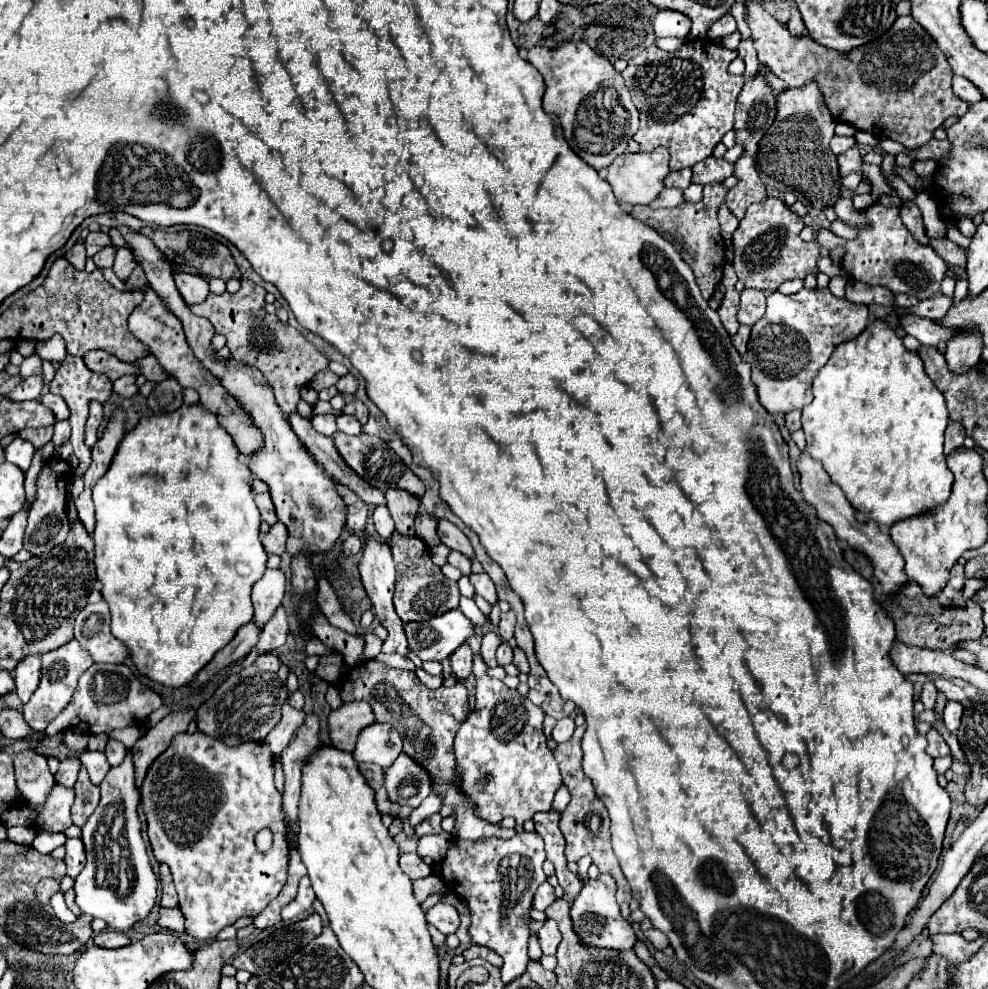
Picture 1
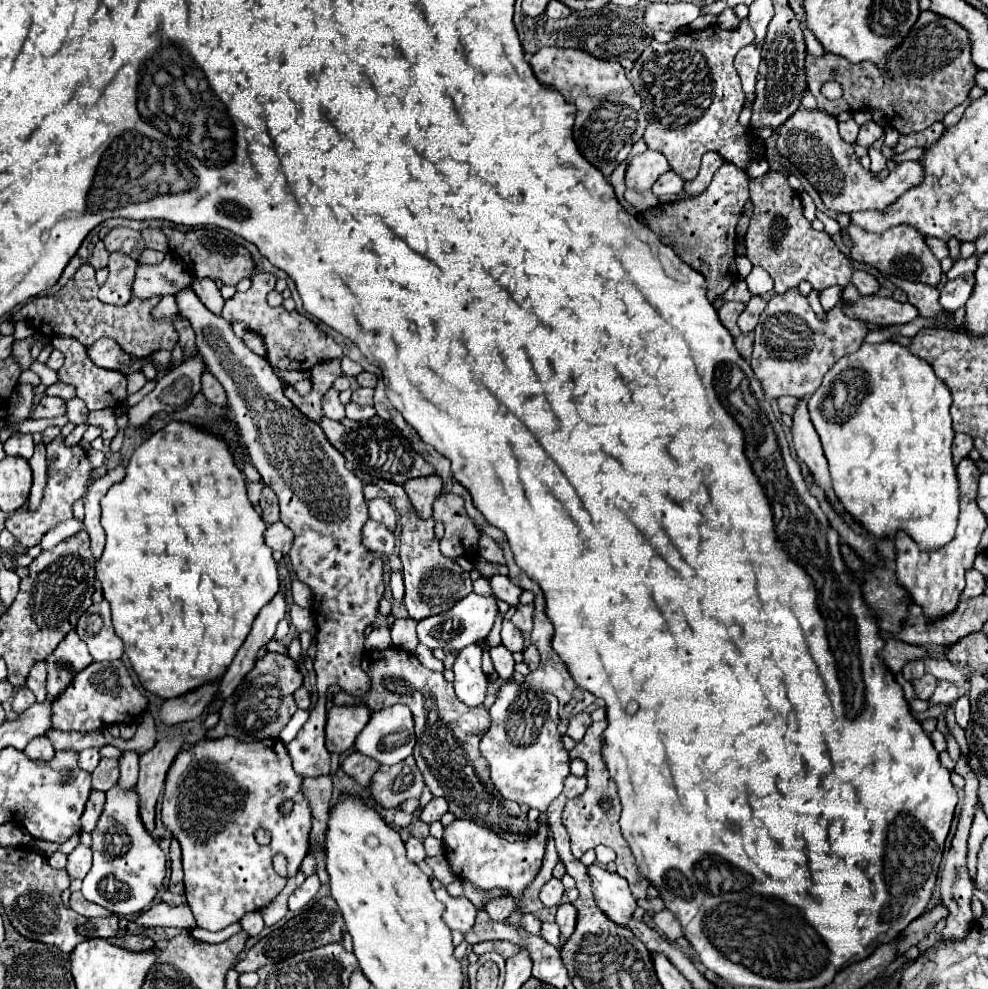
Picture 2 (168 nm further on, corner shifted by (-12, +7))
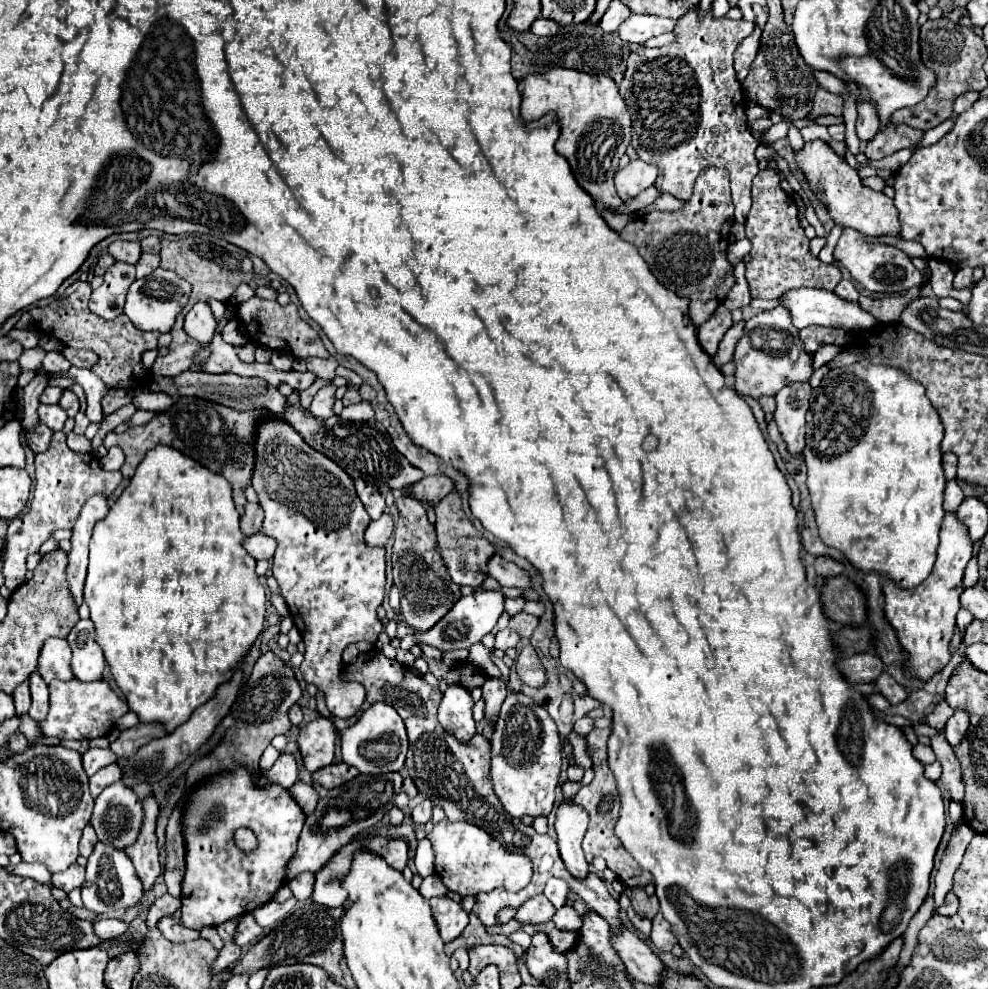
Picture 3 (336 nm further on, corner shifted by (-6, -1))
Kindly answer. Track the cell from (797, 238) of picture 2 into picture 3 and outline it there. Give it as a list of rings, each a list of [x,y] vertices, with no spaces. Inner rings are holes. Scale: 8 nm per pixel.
[[[775,169],[759,171],[753,179],[753,207],[745,221],[745,233],[751,241],[751,261],[745,263],[745,279],[749,283],[751,297],[777,299],[787,289],[815,287],[833,291],[841,281],[837,265],[825,265],[809,253],[809,239],[799,225],[799,209],[795,199],[779,187],[779,173]]]

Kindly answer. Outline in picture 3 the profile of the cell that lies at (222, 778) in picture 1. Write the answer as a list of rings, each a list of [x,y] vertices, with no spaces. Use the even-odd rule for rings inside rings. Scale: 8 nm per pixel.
[[[237,767],[233,773],[225,773],[223,777],[209,779],[201,785],[201,789],[195,789],[189,795],[189,801],[185,805],[183,815],[183,835],[185,835],[185,847],[187,847],[187,871],[183,879],[183,893],[181,893],[181,919],[191,929],[203,929],[207,925],[217,927],[233,917],[251,913],[259,905],[267,903],[277,889],[283,885],[287,863],[293,857],[297,849],[297,839],[305,823],[303,809],[295,803],[291,793],[279,785],[271,787],[259,787],[253,777],[249,777],[249,771],[243,767]],[[239,827],[247,827],[257,837],[257,847],[253,851],[241,851],[237,849],[233,841],[233,833]]]

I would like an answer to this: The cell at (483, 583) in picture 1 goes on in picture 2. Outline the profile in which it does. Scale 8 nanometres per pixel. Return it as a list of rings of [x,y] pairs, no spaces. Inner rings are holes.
[[[493,575],[489,581],[491,581],[493,593],[495,593],[497,599],[505,601],[507,605],[517,605],[519,603],[521,589],[517,585],[513,585],[505,575]]]

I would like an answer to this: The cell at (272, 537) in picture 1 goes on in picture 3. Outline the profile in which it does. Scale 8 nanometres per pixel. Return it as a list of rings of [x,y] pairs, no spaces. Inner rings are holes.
[[[255,533],[251,537],[245,537],[243,547],[257,561],[259,559],[271,559],[273,557],[273,551],[275,551],[275,541],[271,537],[263,535],[263,533]]]

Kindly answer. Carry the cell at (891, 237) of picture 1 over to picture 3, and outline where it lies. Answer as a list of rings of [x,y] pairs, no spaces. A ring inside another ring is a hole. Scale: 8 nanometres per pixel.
[[[845,229],[839,237],[833,257],[841,261],[841,265],[851,273],[851,277],[867,291],[873,293],[903,293],[911,287],[923,287],[923,275],[919,269],[913,267],[913,263],[891,263],[899,255],[899,251],[891,245],[877,243],[875,237],[865,237],[863,233],[857,233],[855,229]]]

